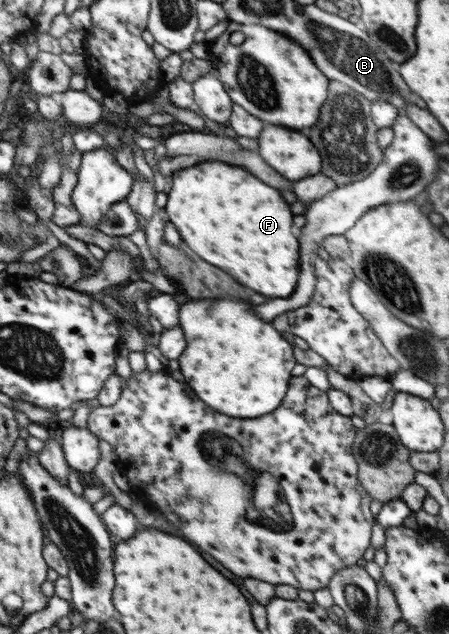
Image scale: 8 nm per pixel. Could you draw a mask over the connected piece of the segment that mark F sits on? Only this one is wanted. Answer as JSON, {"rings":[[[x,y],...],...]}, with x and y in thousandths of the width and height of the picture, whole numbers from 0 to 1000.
{"rings":[[[459,252],[394,268],[381,278],[385,298],[372,304],[367,339],[385,355],[394,355],[403,377],[425,396],[590,468],[637,470],[657,459],[666,437],[666,383],[648,368],[653,336],[617,298],[590,292],[568,276],[532,263],[483,252]]]}

